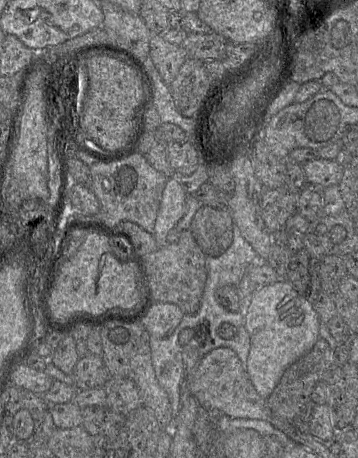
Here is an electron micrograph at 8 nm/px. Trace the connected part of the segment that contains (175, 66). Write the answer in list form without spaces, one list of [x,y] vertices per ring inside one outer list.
[[[152,35],[149,58],[163,81],[170,85],[188,57],[182,46],[167,42],[162,35]]]

